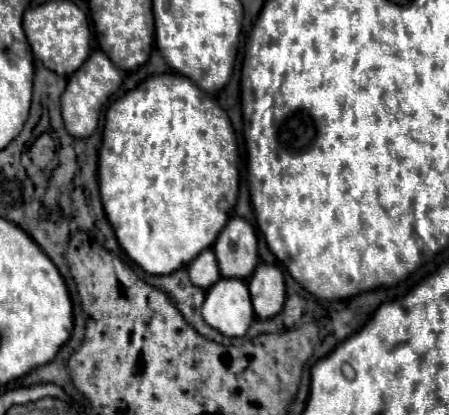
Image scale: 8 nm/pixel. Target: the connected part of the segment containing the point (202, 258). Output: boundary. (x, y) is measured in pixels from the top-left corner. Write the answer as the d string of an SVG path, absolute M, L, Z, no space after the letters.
M204 249L190 265L188 265L188 273L190 273L190 281L200 287L200 289L210 289L218 279L220 279L220 271L216 265L216 255L212 253L212 249Z

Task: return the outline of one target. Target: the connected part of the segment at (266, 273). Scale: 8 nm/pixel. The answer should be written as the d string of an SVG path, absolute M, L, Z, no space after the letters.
M260 263L248 281L248 291L252 295L254 311L260 319L270 319L282 311L286 289L282 271L276 265Z

